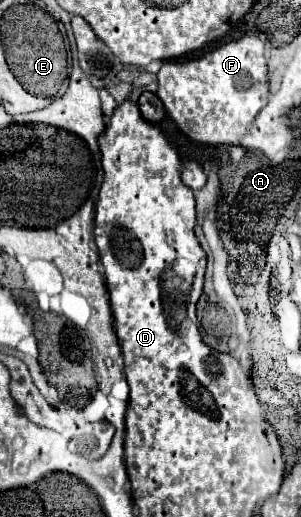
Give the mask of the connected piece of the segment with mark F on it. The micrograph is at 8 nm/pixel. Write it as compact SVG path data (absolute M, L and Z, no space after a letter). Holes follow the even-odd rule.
M246 34L240 40L232 40L208 51L202 58L176 64L166 62L158 72L156 94L162 100L168 116L194 142L210 146L240 142L254 116L266 106L268 98L268 68L260 38ZM176 64L180 64L180 74Z

